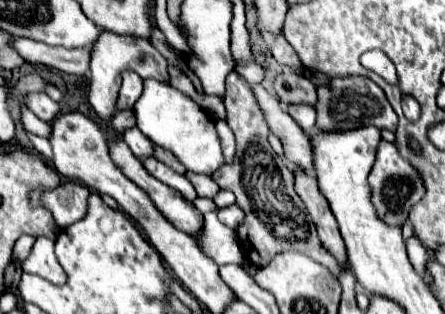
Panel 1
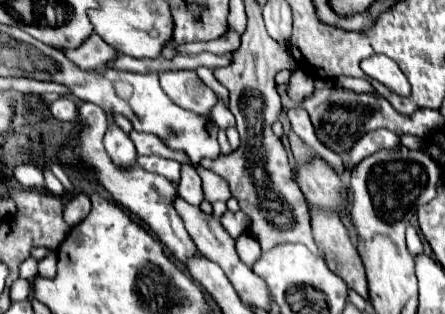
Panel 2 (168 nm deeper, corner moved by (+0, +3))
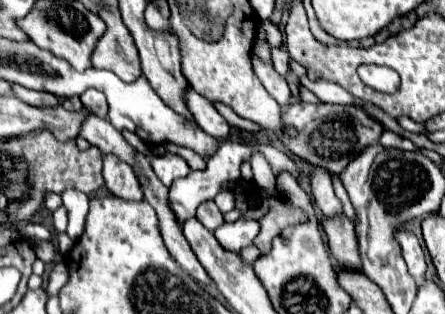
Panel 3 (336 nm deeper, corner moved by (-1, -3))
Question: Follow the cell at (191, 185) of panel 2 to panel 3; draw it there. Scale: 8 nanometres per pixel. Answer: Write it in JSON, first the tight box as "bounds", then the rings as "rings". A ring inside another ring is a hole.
{"bounds":[196,202,224,232],"rings":[[[214,202],[200,204],[200,210],[196,212],[196,218],[198,218],[210,232],[214,232],[218,226],[224,224],[224,214],[218,210],[218,206],[216,206]]]}

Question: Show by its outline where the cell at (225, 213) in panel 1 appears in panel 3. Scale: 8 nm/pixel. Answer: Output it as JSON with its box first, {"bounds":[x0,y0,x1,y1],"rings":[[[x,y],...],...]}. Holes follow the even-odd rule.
{"bounds":[214,218,260,252],"rings":[[[240,218],[238,222],[226,222],[218,230],[214,230],[214,236],[224,250],[240,252],[242,248],[252,244],[252,240],[258,236],[258,232],[260,232],[258,220]]]}

